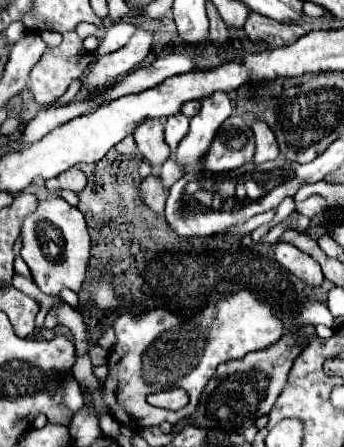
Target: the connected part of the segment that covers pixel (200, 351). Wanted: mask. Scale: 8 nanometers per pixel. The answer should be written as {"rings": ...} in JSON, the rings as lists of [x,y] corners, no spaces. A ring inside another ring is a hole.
{"rings":[[[238,291],[232,297],[220,299],[216,305],[206,307],[200,315],[192,317],[190,321],[180,319],[178,315],[170,313],[168,309],[150,309],[150,311],[144,311],[142,315],[122,313],[114,323],[114,333],[116,333],[116,345],[112,347],[112,353],[116,351],[116,371],[114,371],[114,359],[110,359],[108,361],[108,377],[104,381],[100,381],[100,393],[102,393],[104,407],[108,409],[108,413],[120,425],[126,425],[136,431],[136,429],[160,425],[164,421],[170,421],[172,425],[176,425],[182,419],[190,417],[198,405],[198,399],[202,395],[202,387],[206,387],[210,377],[216,373],[216,367],[224,361],[240,359],[246,353],[266,349],[272,343],[276,343],[282,335],[282,321],[272,317],[270,307],[264,305],[262,301],[258,301],[252,293]],[[174,387],[184,389],[190,397],[190,403],[186,407],[182,407],[180,411],[160,409],[160,407],[154,407],[146,401],[146,397],[150,393],[168,391]]]}

